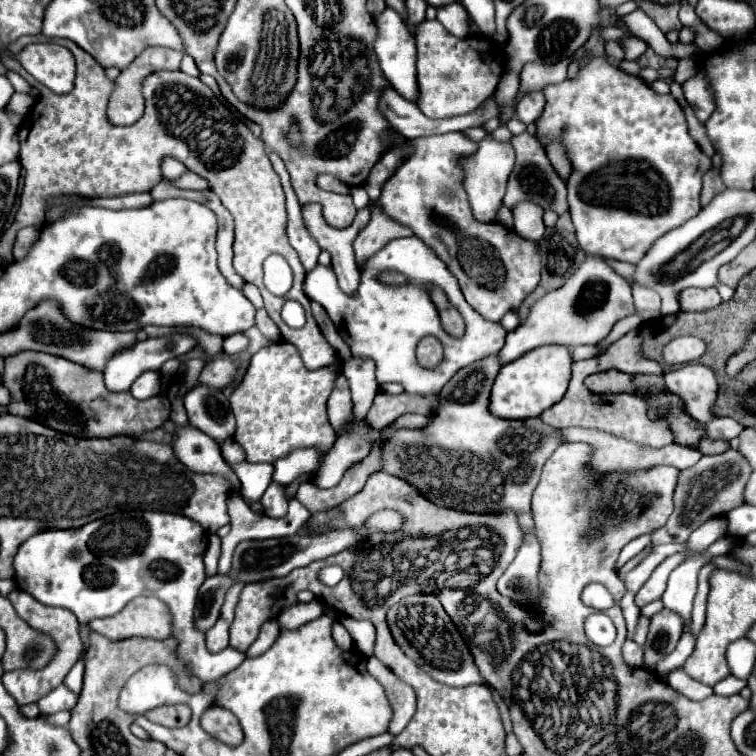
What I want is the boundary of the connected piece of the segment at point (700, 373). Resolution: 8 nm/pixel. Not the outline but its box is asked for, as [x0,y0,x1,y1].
[665,364,717,424]

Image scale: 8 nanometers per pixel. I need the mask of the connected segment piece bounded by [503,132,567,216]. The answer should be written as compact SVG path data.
M523 132L519 136L513 136L511 138L511 144L515 148L515 154L517 154L517 160L515 160L515 168L509 176L509 182L507 182L507 194L503 198L503 204L513 210L519 202L535 202L539 204L543 210L553 210L557 212L559 216L563 212L567 212L567 188L565 188L565 182L557 176L555 168L551 166L549 158L545 156L545 150L541 148L541 144L537 144L535 136L531 136L529 132Z

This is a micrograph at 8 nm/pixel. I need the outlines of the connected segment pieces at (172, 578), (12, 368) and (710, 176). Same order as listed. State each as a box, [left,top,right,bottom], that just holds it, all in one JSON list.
[[15,512,247,682],[3,352,171,436],[701,168,725,206]]

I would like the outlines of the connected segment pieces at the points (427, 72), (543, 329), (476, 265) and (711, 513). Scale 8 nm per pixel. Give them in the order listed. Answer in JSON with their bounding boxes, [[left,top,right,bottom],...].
[[417,20,505,118],[499,256,637,364],[379,132,541,322],[653,450,753,544]]

